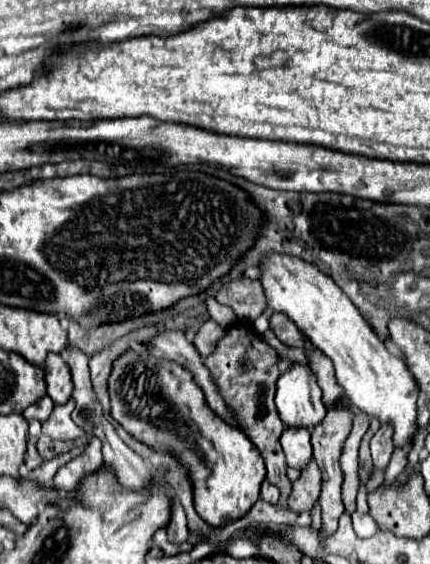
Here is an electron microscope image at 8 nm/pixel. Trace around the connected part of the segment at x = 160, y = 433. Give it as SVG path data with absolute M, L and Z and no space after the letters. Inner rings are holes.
M130 350L114 362L108 390L112 416L116 422L120 422L136 440L156 450L174 452L174 456L190 470L194 482L194 508L206 524L212 528L222 528L242 518L254 506L254 502L260 498L260 484L266 478L264 460L258 448L242 430L232 428L230 424L224 424L224 420L216 418L216 414L204 404L204 394L196 384L192 384L192 376L188 376L184 368L176 368L176 364L170 360L158 360L152 354Z

